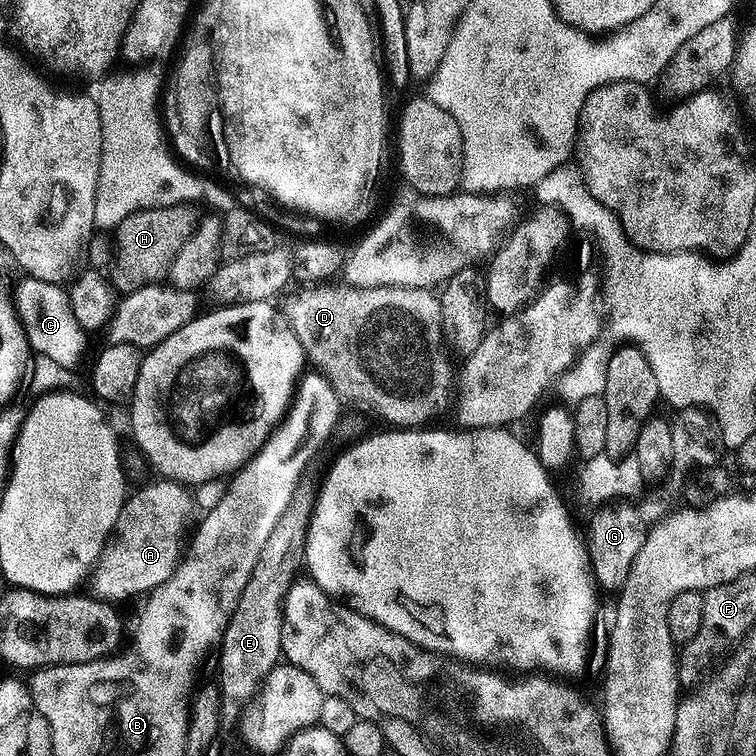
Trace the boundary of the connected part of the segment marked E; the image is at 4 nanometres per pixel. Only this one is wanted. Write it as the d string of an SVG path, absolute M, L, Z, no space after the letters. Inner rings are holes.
M304 478L290 494L289 505L278 518L270 538L266 538L266 546L262 546L262 554L258 554L258 562L254 562L250 582L246 582L246 590L242 590L234 614L228 620L224 636L218 645L218 687L225 705L240 706L251 700L270 674L270 670L281 663L284 599L292 585L297 583L299 576L296 575L305 567L306 538L310 518L316 508L317 491L317 481Z

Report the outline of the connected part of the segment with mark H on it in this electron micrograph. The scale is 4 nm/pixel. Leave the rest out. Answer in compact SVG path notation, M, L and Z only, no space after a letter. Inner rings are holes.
M191 203L171 204L161 208L143 208L126 218L114 229L116 257L112 260L110 283L117 293L127 294L148 284L163 281L178 250L196 229L198 215Z

